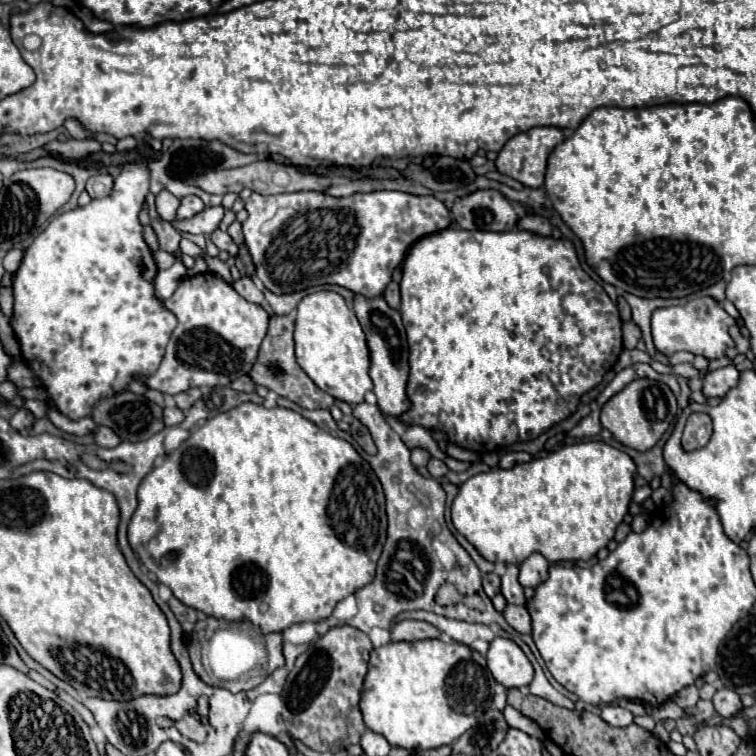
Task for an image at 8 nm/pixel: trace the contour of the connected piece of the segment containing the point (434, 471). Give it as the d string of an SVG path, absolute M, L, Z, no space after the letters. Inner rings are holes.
M431 458L431 460L429 460L427 470L431 472L431 476L433 476L433 478L441 478L441 476L445 476L445 474L449 472L449 468L447 468L441 460L437 460L437 458Z

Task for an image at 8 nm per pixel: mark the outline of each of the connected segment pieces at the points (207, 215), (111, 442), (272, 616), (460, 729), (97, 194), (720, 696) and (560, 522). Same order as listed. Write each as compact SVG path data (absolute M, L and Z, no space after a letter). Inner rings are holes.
M211 206L195 214L193 218L179 220L175 228L179 232L189 232L189 234L211 234L213 230L217 230L219 222L223 220L223 214L225 214L223 206Z
M99 426L97 432L95 432L95 442L97 442L101 448L113 448L113 446L119 444L119 436L117 436L111 428Z
M243 402L241 406L221 412L215 418L199 426L191 436L171 454L165 456L163 464L153 468L139 484L137 490L139 506L131 518L127 538L133 552L139 554L141 562L157 580L173 590L173 596L179 598L185 606L191 606L207 616L225 618L233 622L249 620L267 632L283 632L285 628L299 622L319 622L329 618L335 604L355 594L355 590L373 582L377 560L381 556L385 538L387 538L387 514L385 514L385 496L379 478L373 468L359 456L359 452L347 442L333 436L327 430L321 430L311 420L287 408L263 408L261 404Z
M443 640L389 642L371 652L361 712L367 728L385 736L391 746L429 750L453 744L473 728L491 700L487 662L469 646Z
M93 174L87 180L87 194L91 198L105 198L113 190L113 176L111 174Z
M719 688L715 692L713 706L715 706L715 712L723 718L737 718L745 708L741 702L741 696L729 688Z
M591 440L591 442L579 442L579 444L571 444L571 446L563 446L561 450L545 456L545 458L537 458L537 460L531 460L527 464L517 464L509 470L501 470L501 468L495 468L495 470L489 470L489 472L481 472L477 476L471 476L465 484L459 486L459 494L455 496L453 500L453 506L451 506L451 520L453 520L453 526L479 550L479 554L491 562L503 562L503 564L521 564L529 554L533 552L541 552L549 562L561 562L561 560L589 560L591 556L597 554L599 548L607 546L607 542L615 536L615 528L623 522L623 518L627 516L629 512L629 504L633 502L633 490L635 490L635 484L633 484L633 476L637 472L637 466L635 462L631 460L629 454L625 454L623 450L617 450L605 442L597 442L597 440Z

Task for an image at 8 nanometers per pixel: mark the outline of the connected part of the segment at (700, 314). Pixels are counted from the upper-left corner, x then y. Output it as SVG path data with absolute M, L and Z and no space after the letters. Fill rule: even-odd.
M695 298L689 300L685 306L659 308L657 312L653 312L651 318L653 340L659 352L671 356L677 350L689 350L693 354L703 354L709 360L721 358L725 350L733 346L733 338L727 332L731 324L735 324L735 320L713 298Z

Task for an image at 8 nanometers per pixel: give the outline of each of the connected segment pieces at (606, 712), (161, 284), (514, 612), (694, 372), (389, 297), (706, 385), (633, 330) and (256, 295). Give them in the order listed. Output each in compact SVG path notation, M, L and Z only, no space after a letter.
M605 706L601 710L601 718L607 724L611 724L611 726L629 726L629 724L633 724L633 718L635 716L627 708L621 708L621 706Z
M176 252L173 253L173 256L175 258L174 264L167 270L157 272L154 279L157 300L167 300L186 276L187 268L182 263L182 253Z
M507 604L505 610L503 610L503 618L517 632L521 632L521 634L529 634L531 632L531 616L529 616L529 612L527 612L525 606Z
M675 364L673 368L673 374L677 374L677 376L685 376L685 378L697 378L699 376L699 370L693 366L693 364Z
M391 282L389 284L389 288L385 290L385 300L387 300L387 304L391 306L391 308L399 308L401 306L401 296L399 296L399 284L397 282Z
M733 364L717 370L707 370L703 378L703 394L707 398L725 396L737 384L737 378L739 378L739 372Z
M625 322L623 324L623 344L625 344L625 348L635 348L639 340L641 340L641 330L637 328L637 324Z
M247 276L239 278L237 282L233 282L233 288L239 296L243 296L247 302L253 302L253 304L259 304L259 306L265 306L265 298L263 298L263 292L253 284L253 280L249 280Z

